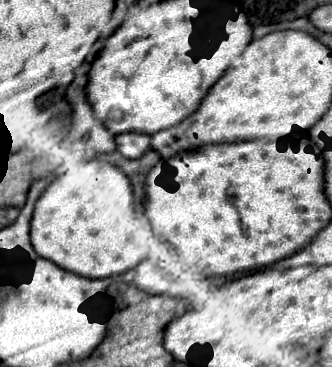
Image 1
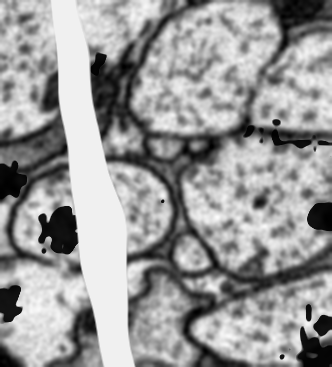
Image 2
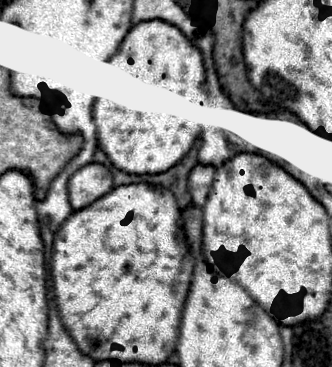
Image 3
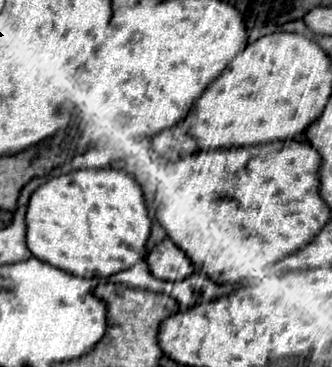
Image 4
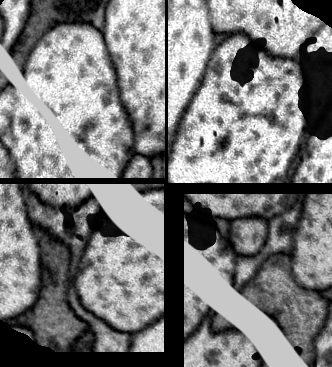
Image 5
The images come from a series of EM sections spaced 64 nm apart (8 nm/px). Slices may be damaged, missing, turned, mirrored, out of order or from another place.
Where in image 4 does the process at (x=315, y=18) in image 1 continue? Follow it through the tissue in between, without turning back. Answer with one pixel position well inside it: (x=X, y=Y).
(x=326, y=20)

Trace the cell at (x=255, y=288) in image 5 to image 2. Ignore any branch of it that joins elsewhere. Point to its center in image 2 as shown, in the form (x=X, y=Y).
(x=153, y=328)

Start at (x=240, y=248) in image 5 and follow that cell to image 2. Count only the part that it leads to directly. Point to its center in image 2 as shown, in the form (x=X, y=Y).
(x=189, y=254)

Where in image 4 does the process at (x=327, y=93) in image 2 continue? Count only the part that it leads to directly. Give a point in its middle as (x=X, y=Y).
(x=270, y=92)

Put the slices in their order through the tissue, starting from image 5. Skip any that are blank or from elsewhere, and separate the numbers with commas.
5, 4, 1, 3, 2

